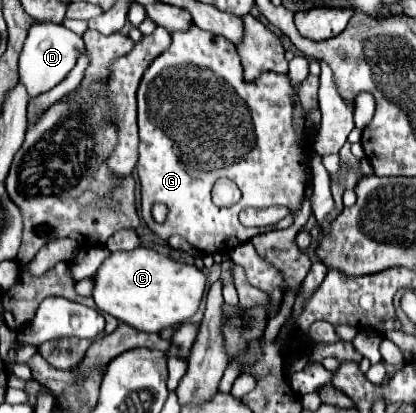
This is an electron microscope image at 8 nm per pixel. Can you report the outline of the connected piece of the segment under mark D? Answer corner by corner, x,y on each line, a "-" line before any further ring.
44,22
33,24
27,32
27,40
19,58
19,80
27,88
29,96
35,98
41,92
51,90
55,84
59,84
75,66
77,58
85,49
82,36
77,35
61,24

